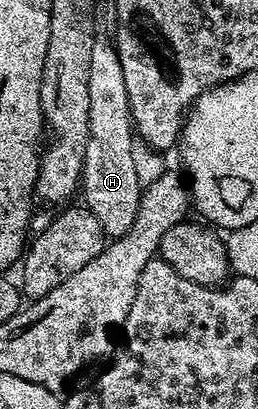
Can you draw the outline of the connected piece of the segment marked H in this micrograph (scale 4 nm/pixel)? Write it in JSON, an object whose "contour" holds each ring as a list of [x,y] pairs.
{"contour":[[[103,31],[96,32],[93,49],[90,50],[89,135],[80,179],[81,196],[84,197],[82,200],[84,206],[100,221],[104,234],[110,238],[119,238],[136,221],[142,186],[133,163],[135,130],[119,52],[115,48],[114,40],[103,34]]]}

